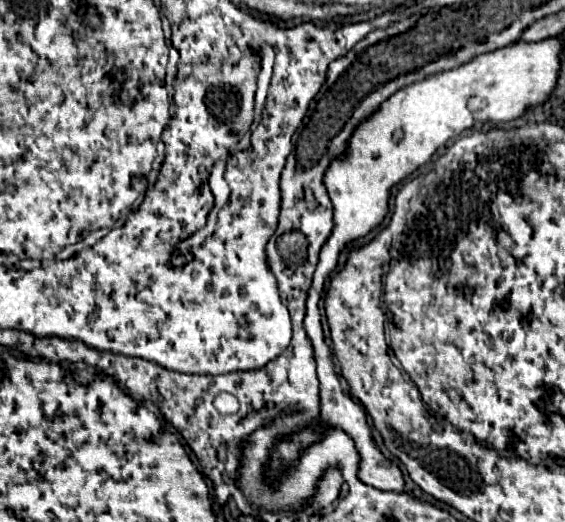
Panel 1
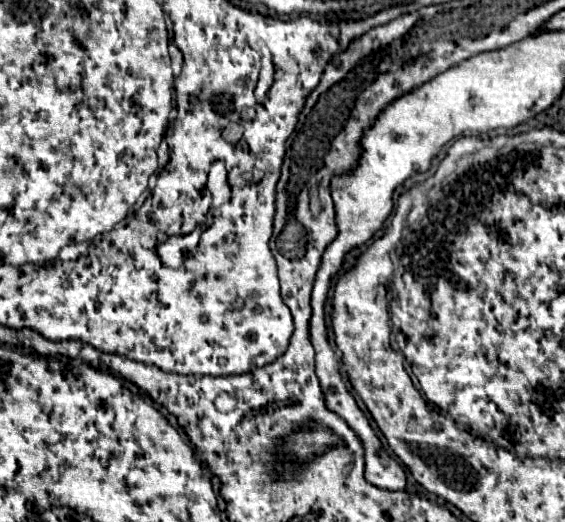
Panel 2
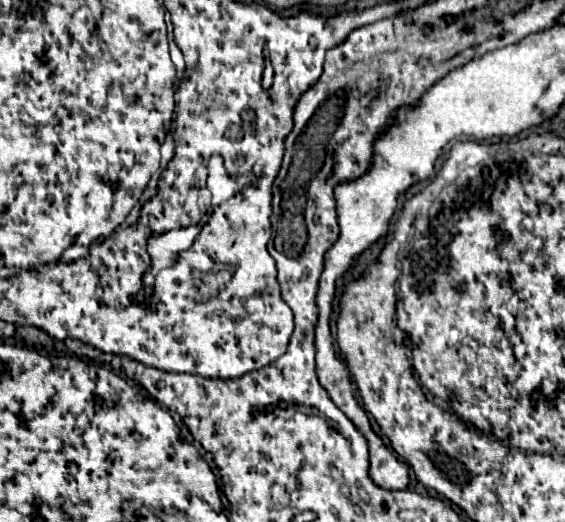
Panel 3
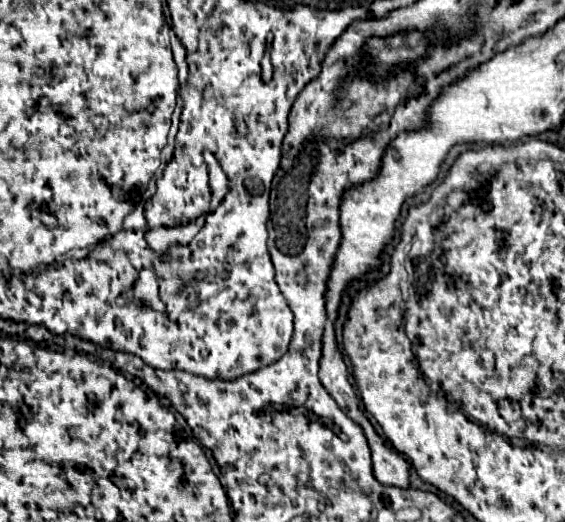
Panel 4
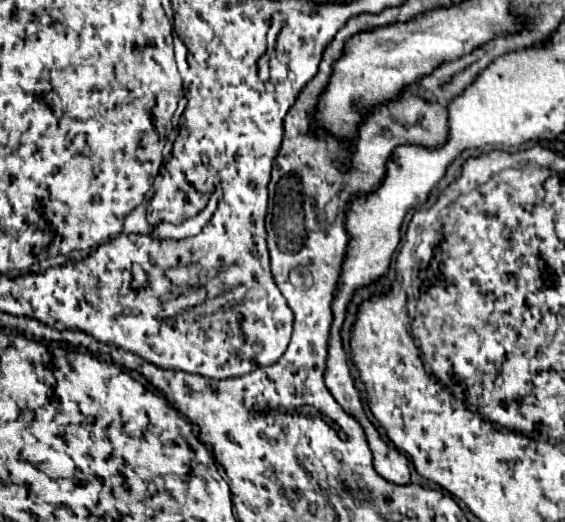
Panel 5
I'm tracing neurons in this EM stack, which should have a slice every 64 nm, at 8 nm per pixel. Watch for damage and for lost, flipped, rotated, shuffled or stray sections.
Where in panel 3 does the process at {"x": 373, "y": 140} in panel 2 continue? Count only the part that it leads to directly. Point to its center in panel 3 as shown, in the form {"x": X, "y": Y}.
{"x": 524, "y": 86}

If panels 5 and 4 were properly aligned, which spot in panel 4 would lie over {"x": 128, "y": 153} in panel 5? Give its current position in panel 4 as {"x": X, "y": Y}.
{"x": 128, "y": 153}

